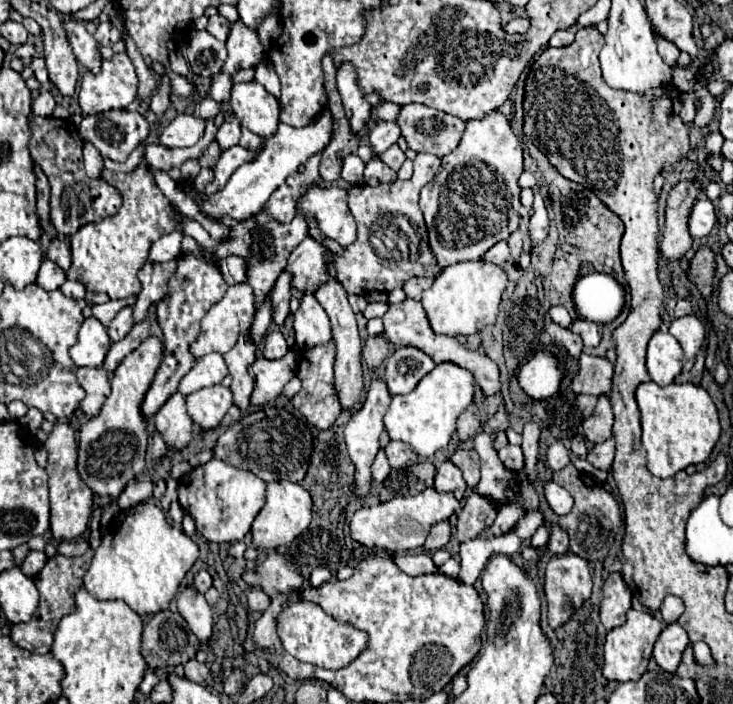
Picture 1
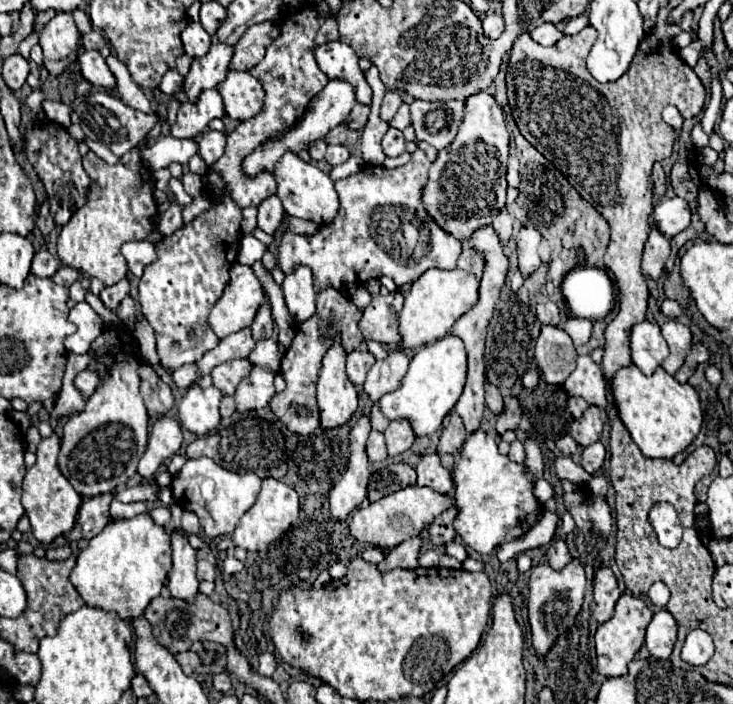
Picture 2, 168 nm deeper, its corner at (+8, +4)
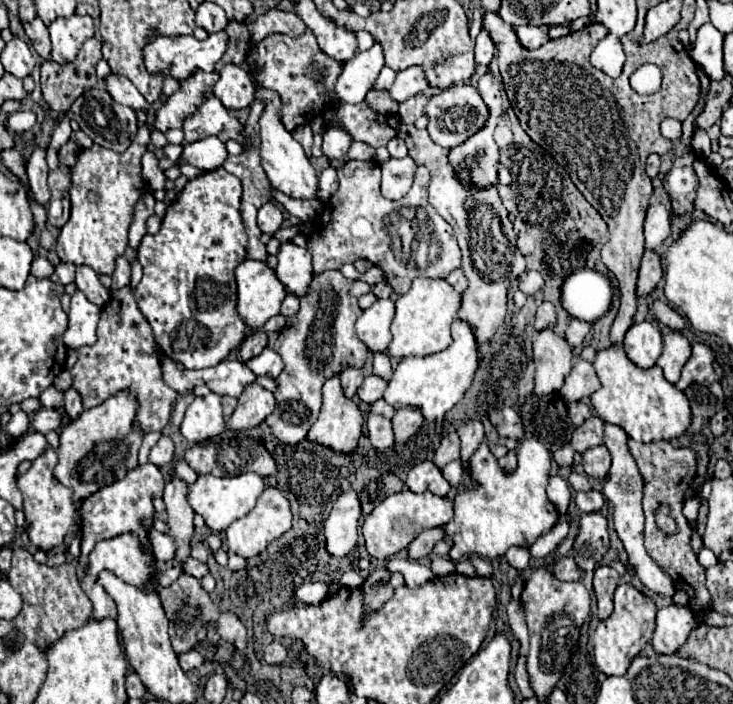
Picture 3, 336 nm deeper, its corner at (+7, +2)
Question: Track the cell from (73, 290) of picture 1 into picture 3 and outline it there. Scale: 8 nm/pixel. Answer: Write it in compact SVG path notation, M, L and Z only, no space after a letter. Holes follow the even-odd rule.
M60 263L58 267L56 267L56 271L52 273L52 281L54 283L60 283L60 285L68 285L68 283L72 283L74 281L74 271L76 271L76 267L72 265L72 263Z

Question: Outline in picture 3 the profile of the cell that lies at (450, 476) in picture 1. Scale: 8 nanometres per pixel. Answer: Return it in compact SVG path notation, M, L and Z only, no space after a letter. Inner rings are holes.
M422 461L414 465L412 471L408 473L406 485L414 493L432 491L434 495L440 495L440 497L446 497L446 493L450 491L450 483L444 479L444 475L440 473L434 461Z

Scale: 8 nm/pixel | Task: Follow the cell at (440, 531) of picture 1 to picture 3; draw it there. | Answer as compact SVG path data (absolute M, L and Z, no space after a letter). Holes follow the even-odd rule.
M376 567L370 571L366 577L362 591L364 591L364 607L368 611L376 611L388 601L394 593L396 587L404 585L404 575L402 573L392 573L386 567Z

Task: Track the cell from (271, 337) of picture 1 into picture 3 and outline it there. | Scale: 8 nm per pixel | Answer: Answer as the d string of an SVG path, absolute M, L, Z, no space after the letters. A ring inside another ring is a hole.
M266 347L260 355L256 355L254 359L250 359L248 363L246 363L258 377L272 377L272 379L276 379L278 375L280 375L280 371L284 369L284 361L282 361L282 357L274 351L274 349L270 349L270 347Z

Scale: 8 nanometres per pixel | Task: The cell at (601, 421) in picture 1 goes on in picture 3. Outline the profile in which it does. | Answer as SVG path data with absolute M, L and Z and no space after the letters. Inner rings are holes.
M590 417L586 419L586 423L582 423L580 427L574 429L572 433L572 447L578 451L578 453L584 453L586 449L590 447L598 447L602 445L602 427L604 427L604 421L600 417Z

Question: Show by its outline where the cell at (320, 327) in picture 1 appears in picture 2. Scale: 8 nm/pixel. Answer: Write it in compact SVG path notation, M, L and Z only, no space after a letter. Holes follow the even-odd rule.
M297 265L283 279L283 293L289 307L289 313L295 321L305 321L315 313L315 289L311 269Z

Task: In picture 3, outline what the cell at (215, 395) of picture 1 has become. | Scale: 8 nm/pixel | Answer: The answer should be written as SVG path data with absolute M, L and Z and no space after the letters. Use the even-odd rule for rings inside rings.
M208 393L206 397L196 397L186 409L184 421L180 425L180 431L188 439L188 443L202 443L210 437L220 435L224 429L226 423L222 417L220 395L216 393Z

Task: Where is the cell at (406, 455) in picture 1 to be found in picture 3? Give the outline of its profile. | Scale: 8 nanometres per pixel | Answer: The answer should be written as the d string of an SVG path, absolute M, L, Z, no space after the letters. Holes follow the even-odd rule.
M400 409L396 411L392 419L392 429L394 429L394 439L396 443L406 443L412 435L416 435L422 427L422 413L418 409Z

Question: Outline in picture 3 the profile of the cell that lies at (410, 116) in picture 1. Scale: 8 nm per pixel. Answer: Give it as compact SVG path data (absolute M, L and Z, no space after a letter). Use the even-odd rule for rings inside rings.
M454 85L434 97L430 97L426 109L424 109L424 115L428 117L428 133L430 137L434 139L434 143L438 143L440 147L446 147L446 149L452 149L456 147L458 143L464 143L470 135L474 135L486 121L488 117L488 109L484 105L484 101L480 99L476 87L472 85Z

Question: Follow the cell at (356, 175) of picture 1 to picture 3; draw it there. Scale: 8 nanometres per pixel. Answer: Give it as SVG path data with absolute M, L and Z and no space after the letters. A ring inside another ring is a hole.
M328 127L322 137L324 137L322 151L328 159L342 159L352 143L350 135L346 131L342 131L340 127Z

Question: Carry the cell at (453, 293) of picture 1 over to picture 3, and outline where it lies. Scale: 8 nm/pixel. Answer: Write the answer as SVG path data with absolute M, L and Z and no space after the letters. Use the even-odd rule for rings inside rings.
M416 277L408 293L396 299L396 315L392 321L392 343L388 345L390 357L424 357L444 351L450 343L450 323L456 319L462 305L462 293L454 291L446 279Z

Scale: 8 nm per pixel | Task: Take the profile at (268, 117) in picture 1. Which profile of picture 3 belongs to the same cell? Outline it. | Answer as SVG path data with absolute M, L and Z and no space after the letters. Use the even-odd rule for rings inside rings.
M224 65L214 85L214 95L228 111L240 111L254 101L254 79L244 65Z

